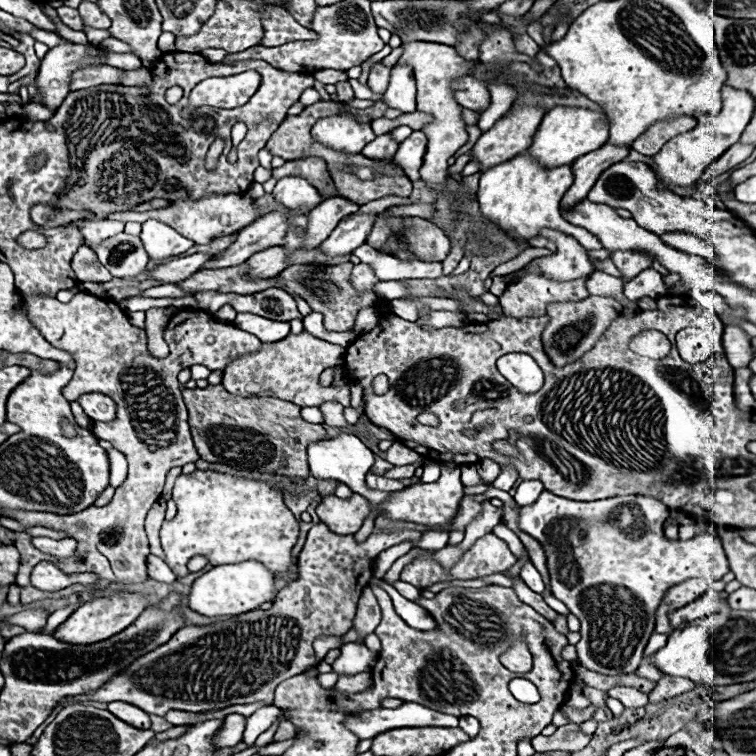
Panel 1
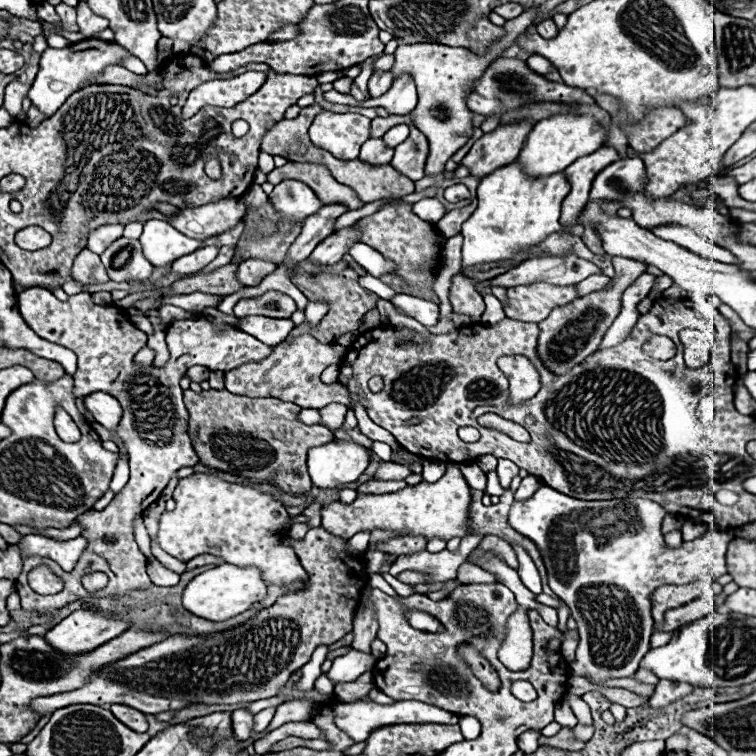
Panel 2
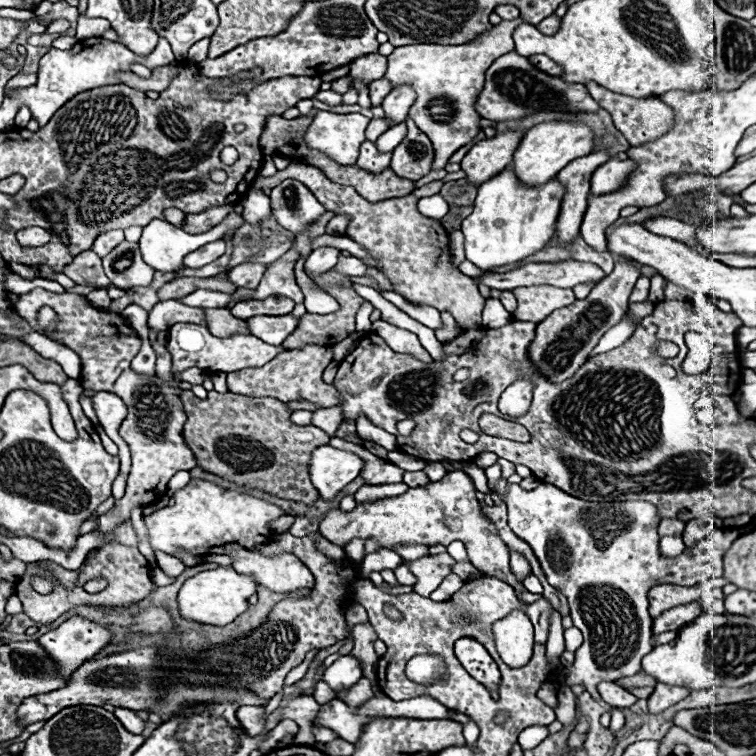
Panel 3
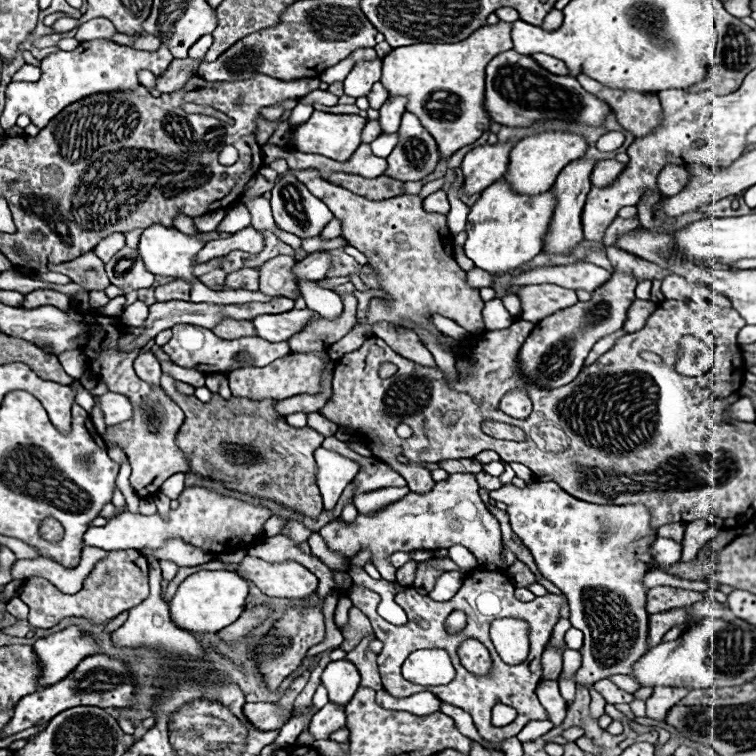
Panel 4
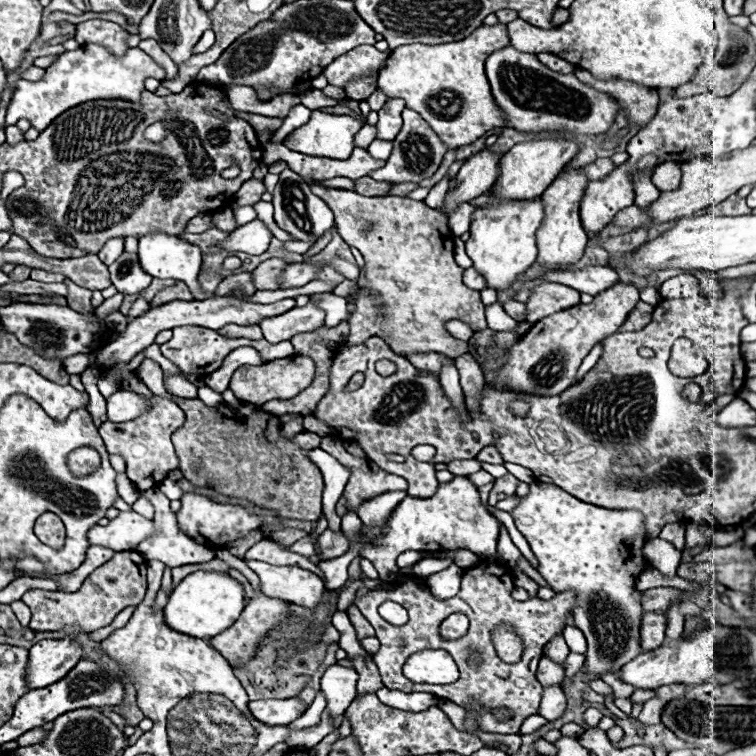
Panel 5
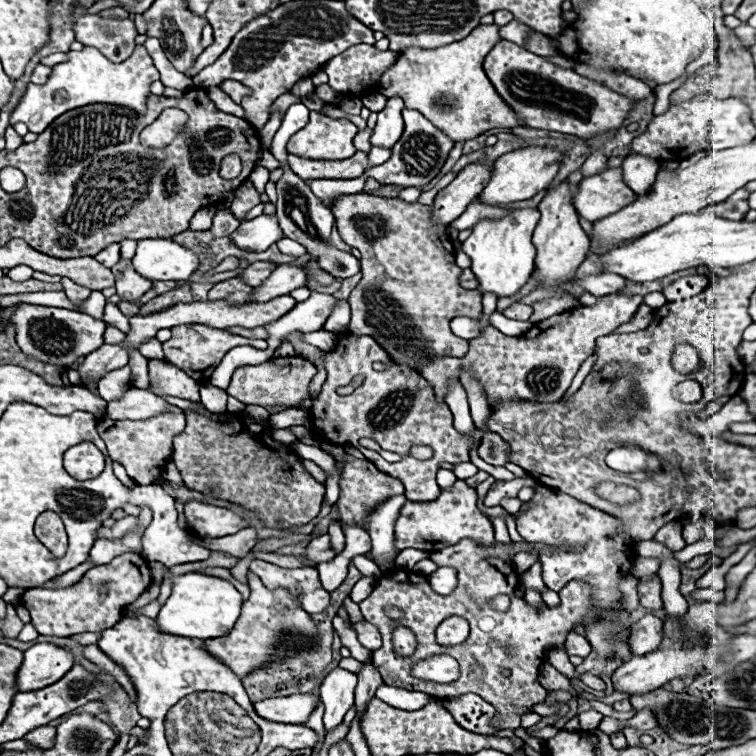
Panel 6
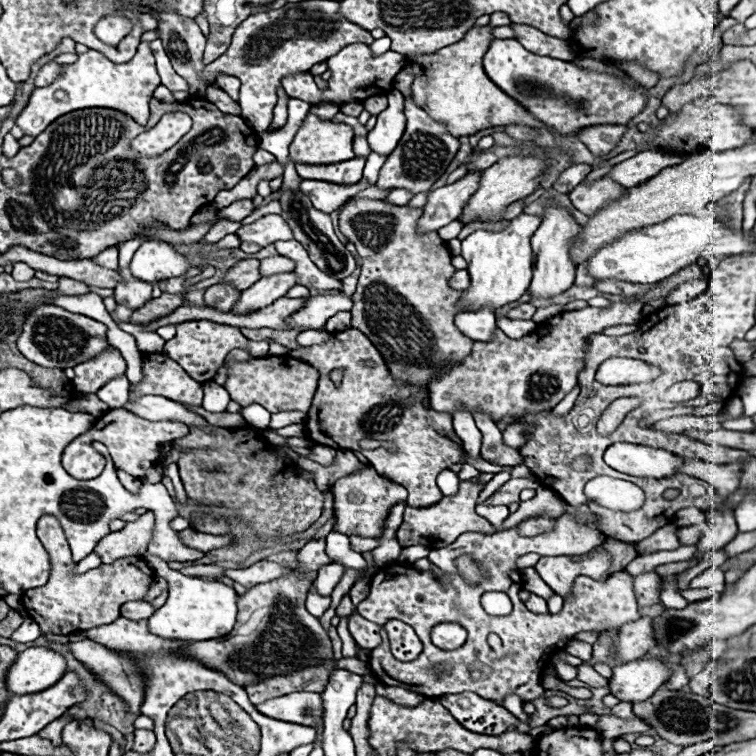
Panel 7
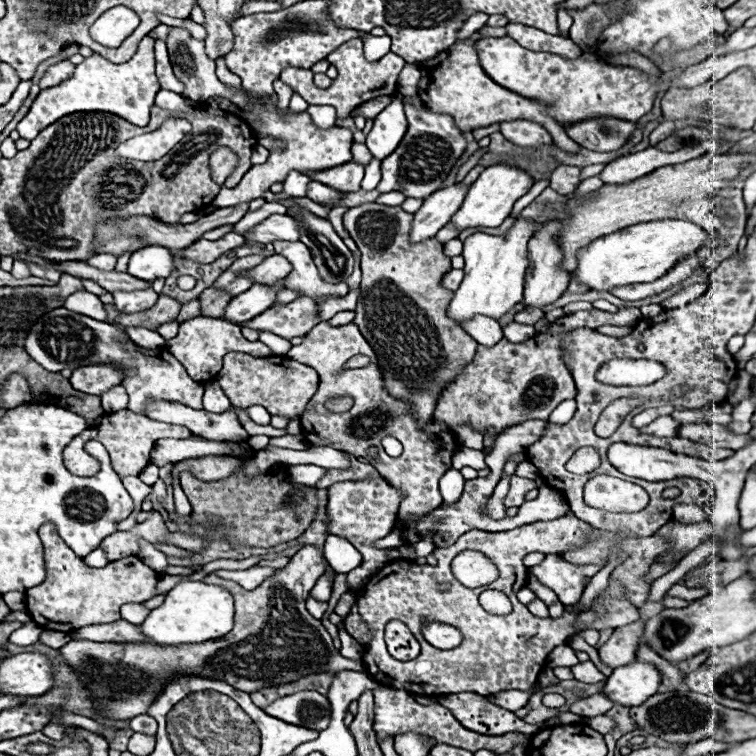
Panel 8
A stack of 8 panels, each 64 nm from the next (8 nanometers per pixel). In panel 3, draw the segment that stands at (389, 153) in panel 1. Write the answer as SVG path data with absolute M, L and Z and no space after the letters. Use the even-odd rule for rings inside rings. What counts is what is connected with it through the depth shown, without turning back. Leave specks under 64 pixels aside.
M364 142L360 146L360 154L356 160L356 166L370 172L370 174L380 174L384 168L388 168L392 154L380 154L374 146L374 142Z

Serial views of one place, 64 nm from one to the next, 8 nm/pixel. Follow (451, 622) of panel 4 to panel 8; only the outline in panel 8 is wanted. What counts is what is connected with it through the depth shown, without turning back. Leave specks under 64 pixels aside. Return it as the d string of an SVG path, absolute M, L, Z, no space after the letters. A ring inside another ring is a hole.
M424 622L422 634L432 646L440 650L456 648L462 642L462 634L454 626L446 626L442 622Z

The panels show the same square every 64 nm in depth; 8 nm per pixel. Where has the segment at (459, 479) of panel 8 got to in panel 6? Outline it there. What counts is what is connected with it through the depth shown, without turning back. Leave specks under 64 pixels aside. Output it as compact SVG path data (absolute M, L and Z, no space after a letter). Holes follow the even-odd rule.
M444 468L438 470L438 486L440 486L442 490L448 490L448 486L452 486L456 480L458 480L458 478L454 476L452 470L444 470Z

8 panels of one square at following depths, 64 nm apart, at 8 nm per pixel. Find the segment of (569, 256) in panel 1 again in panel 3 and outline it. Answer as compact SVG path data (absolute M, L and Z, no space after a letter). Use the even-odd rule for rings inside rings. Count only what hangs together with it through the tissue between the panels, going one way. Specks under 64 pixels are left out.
M566 260L566 262L546 262L546 264L526 264L506 274L484 272L474 280L478 284L486 284L494 290L514 290L520 286L538 286L550 284L558 288L574 288L578 284L594 284L602 280L606 274L600 266L590 262Z

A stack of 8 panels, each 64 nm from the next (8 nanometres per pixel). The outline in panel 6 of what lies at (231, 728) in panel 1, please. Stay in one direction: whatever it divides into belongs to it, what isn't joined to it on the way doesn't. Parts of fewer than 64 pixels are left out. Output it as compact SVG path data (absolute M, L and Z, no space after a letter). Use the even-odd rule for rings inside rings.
M292 694L284 698L268 698L254 704L256 714L270 722L300 722L304 724L308 716L318 706L320 698L314 694Z

